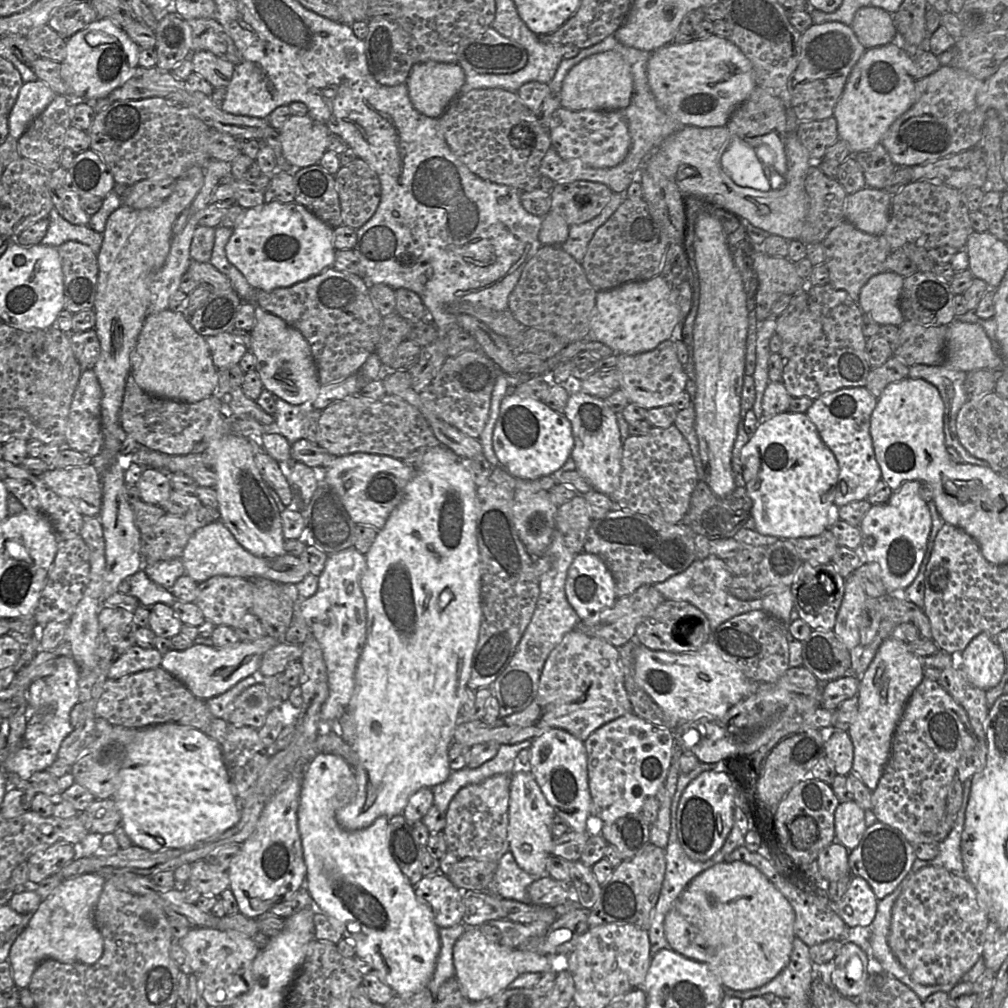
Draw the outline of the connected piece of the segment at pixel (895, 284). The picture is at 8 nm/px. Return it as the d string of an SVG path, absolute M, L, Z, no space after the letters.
M893 272L879 273L862 287L858 305L878 324L900 326L905 317L900 309L904 277Z

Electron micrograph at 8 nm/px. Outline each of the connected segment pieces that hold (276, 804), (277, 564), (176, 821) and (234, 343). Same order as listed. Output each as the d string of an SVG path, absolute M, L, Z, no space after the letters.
M290 776L265 805L252 835L240 845L227 870L229 889L241 914L258 918L274 905L286 901L306 882L298 827L301 777Z
M220 520L198 529L187 542L180 559L184 566L185 574L191 577L197 584L214 576L261 577L278 583L298 584L309 574L308 567L297 556L285 553L275 557L259 557L251 554L236 541L231 532Z
M165 722L130 730L133 730L133 736L125 744L125 759L119 772L119 786L112 799L115 800L121 813L121 825L131 839L132 844L150 851L183 848L219 835L239 822L241 818L241 804L233 792L226 767L223 763L221 744L198 729L175 722Z
M230 331L205 337L214 366L217 369L239 364L249 350Z

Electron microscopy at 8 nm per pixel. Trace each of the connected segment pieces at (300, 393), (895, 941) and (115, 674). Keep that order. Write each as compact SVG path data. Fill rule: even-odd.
M260 306L255 309L255 317L250 352L256 358L255 370L264 389L291 405L311 405L321 384L309 343L300 331Z
M925 866L911 878L892 908L888 943L917 983L958 983L982 956L988 915L965 875Z
M135 644L112 663L108 678L119 679L136 672L161 667L161 660L162 654L155 648L146 649Z

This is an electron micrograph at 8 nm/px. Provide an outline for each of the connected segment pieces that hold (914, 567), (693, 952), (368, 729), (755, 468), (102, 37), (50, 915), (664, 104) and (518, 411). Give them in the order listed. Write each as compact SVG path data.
M907 481L883 504L873 504L858 525L868 563L877 565L888 592L904 591L917 577L924 559L932 519L920 495L920 482Z
M742 861L721 862L690 881L666 914L664 933L670 949L705 964L723 987L747 991L770 982L788 964L794 920L789 902L757 868Z
M437 443L424 452L420 467L408 482L403 500L392 512L365 555L366 565L360 586L366 604L366 641L357 662L355 690L347 711L354 719L356 735L350 747L357 755L357 763L352 767L357 783L354 799L336 812L336 820L347 830L358 830L371 825L378 817L402 813L408 798L423 787L433 788L448 779L452 770L449 767L448 750L453 743L456 719L464 699L471 675L472 658L479 638L482 620L481 607L481 561L476 534L477 486L473 482L465 461L451 449Z
M786 411L767 419L757 427L743 447L741 456L747 494L753 503L751 517L758 533L787 540L818 536L828 528L829 508L834 503L839 467L835 455L822 441L806 413Z
M97 18L69 37L66 40L66 56L61 62L61 75L69 89L70 99L89 102L107 97L113 90L122 86L139 66L140 50L119 25L107 18Z
M100 873L82 874L63 882L34 912L27 927L13 943L8 956L14 986L28 988L38 965L46 959L93 965L103 955L104 943L94 921L94 910L106 878Z
M711 35L689 43L669 43L651 53L647 65L650 88L661 109L684 125L727 124L736 108L757 86L750 60L727 38Z
M509 392L501 401L492 445L500 467L511 476L536 480L560 470L571 457L574 438L570 421L564 414L548 407L543 401L523 398Z

